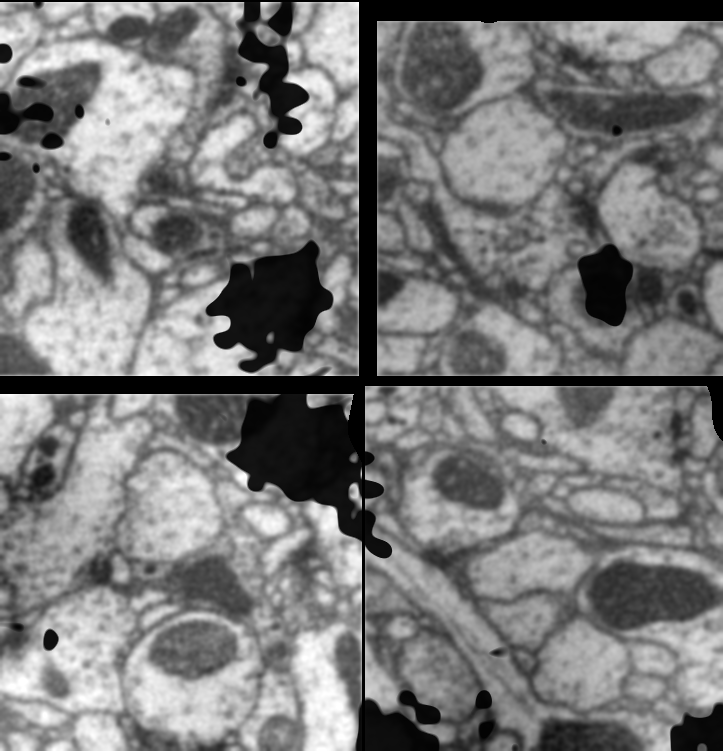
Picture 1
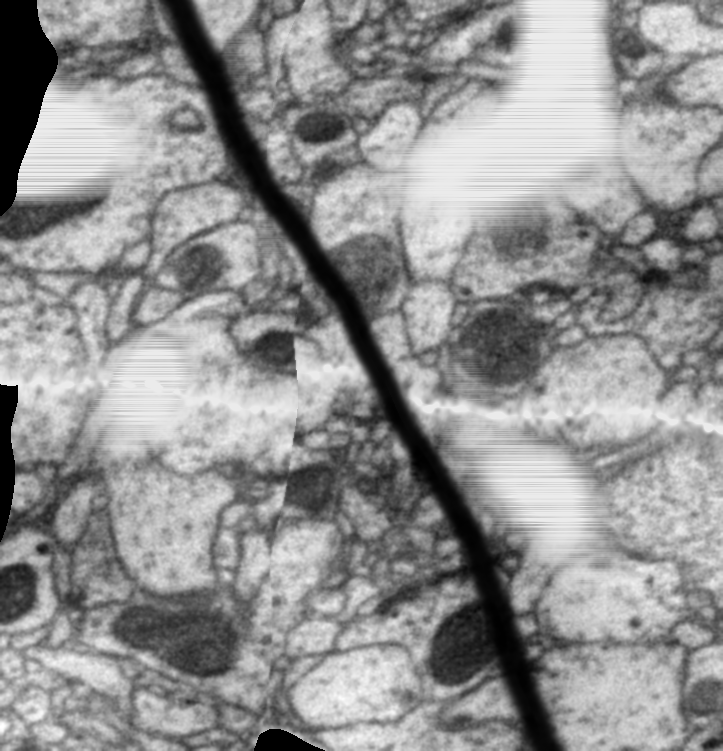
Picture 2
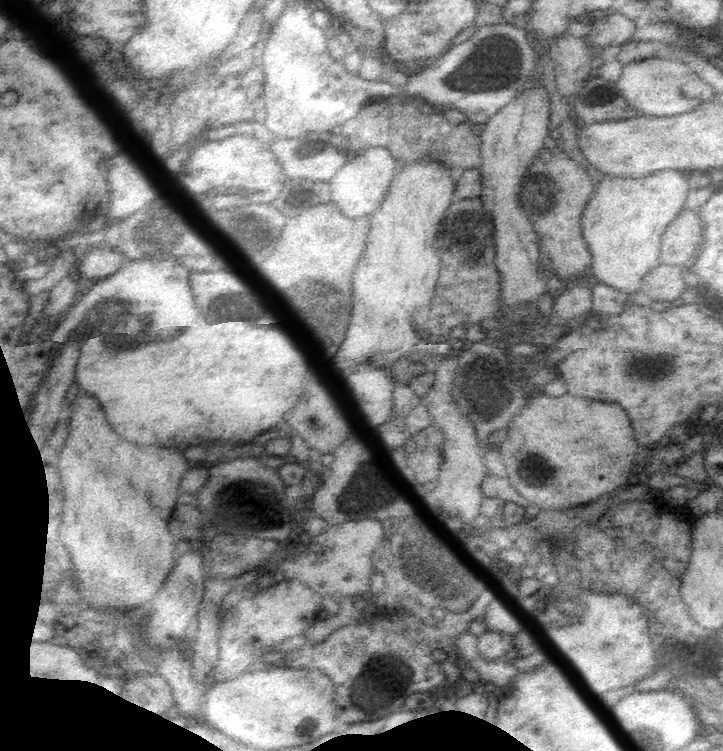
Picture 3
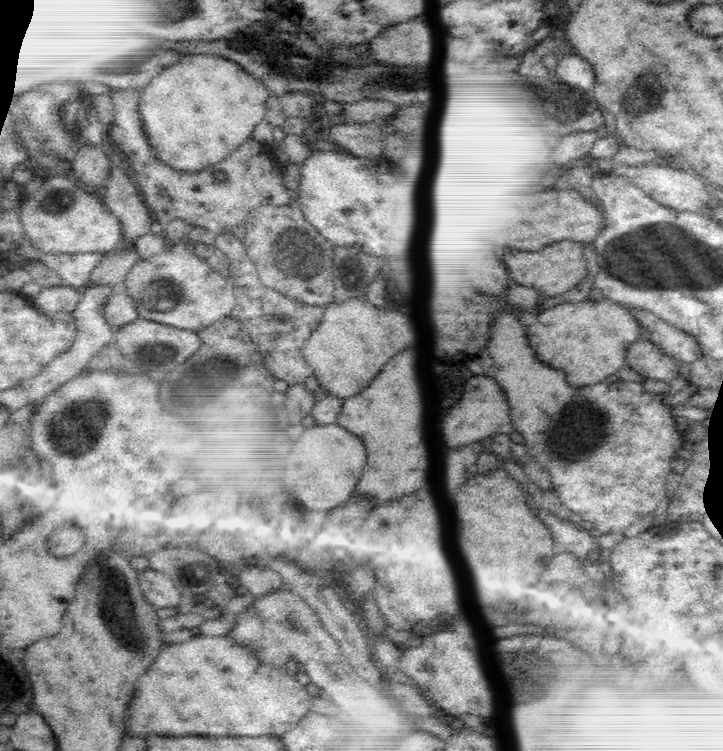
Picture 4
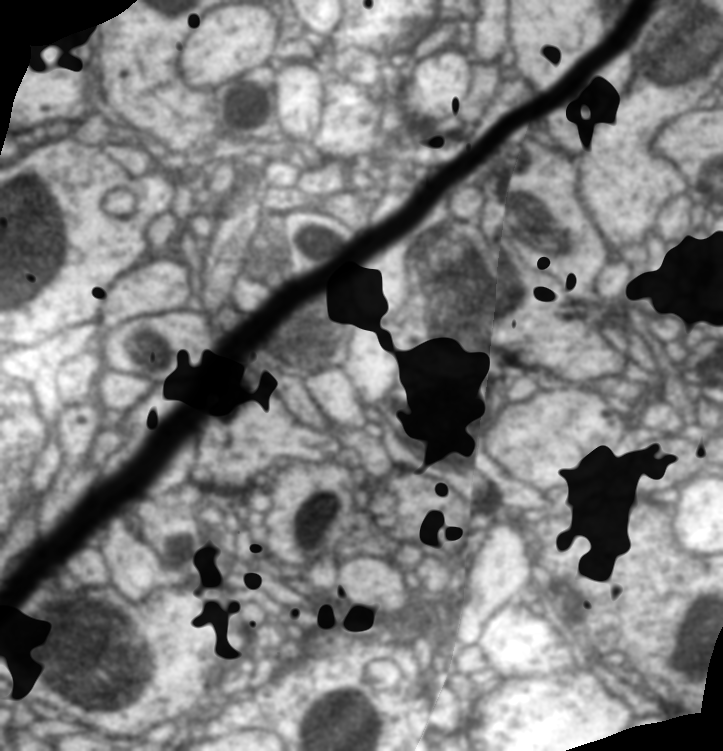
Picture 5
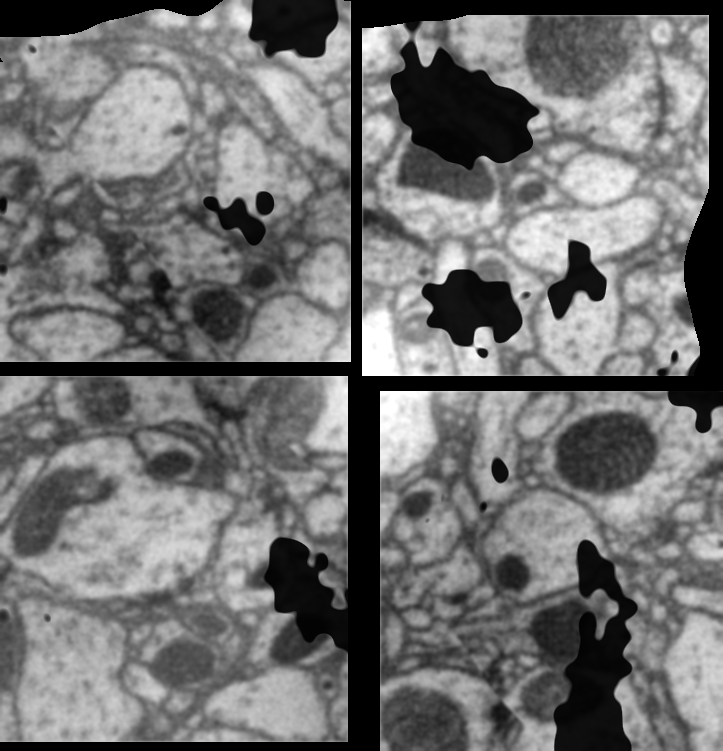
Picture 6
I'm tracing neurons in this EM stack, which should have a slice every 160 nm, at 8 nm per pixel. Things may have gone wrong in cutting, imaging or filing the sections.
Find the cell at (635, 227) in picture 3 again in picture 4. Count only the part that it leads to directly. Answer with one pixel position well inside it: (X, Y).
(590, 340)

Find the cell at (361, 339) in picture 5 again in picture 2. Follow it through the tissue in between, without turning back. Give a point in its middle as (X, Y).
(430, 303)

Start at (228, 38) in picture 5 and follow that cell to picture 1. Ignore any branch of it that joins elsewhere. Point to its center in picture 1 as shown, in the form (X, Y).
(504, 152)

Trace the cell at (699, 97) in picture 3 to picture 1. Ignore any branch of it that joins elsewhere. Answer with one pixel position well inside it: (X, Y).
(602, 504)

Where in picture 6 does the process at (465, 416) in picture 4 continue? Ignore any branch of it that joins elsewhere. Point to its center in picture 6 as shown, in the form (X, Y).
(543, 412)

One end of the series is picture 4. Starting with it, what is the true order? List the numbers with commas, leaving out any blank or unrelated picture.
4, 1, 6, 3, 2, 5

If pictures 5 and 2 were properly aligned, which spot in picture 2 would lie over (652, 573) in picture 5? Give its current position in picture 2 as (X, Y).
(721, 509)

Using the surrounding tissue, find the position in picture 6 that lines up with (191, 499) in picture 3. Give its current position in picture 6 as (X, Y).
(134, 650)

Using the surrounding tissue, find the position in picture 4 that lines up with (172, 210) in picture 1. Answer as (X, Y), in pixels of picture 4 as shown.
(197, 546)

